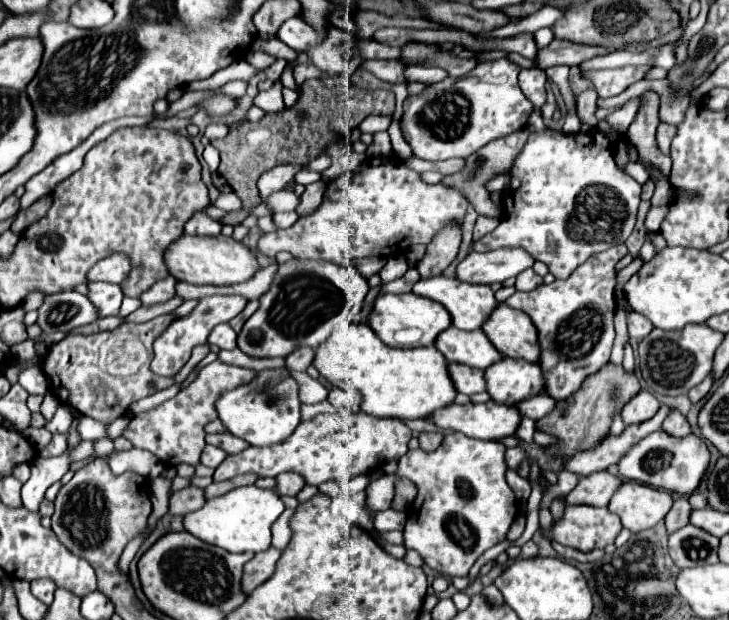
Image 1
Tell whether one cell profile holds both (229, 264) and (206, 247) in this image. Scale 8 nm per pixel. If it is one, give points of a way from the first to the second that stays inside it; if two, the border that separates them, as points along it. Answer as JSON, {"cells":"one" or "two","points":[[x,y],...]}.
{"cells":"one","points":[[218,257]]}

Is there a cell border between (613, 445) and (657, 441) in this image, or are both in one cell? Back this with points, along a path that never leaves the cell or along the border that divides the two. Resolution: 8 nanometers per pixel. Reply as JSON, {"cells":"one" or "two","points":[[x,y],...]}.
{"cells":"two","points":[[615,467],[620,458],[625,456],[626,452],[633,446],[633,443],[639,442],[648,434],[661,429]]}

